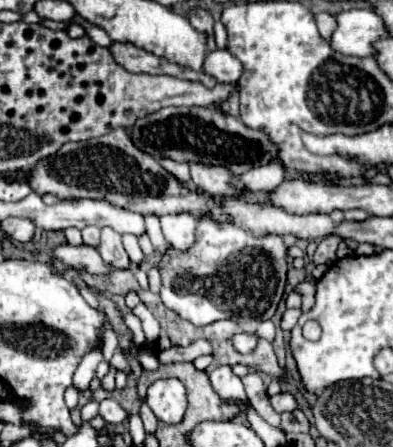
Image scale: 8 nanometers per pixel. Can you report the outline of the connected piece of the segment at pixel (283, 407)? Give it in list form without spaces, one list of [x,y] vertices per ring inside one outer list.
[[[280,393],[270,397],[270,405],[276,413],[284,413],[284,411],[294,411],[296,409],[296,399],[290,393]]]

